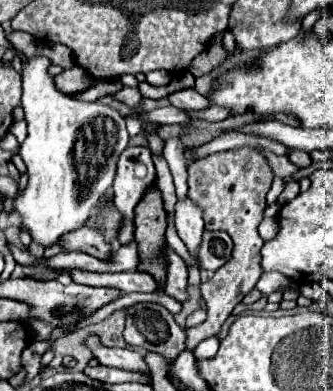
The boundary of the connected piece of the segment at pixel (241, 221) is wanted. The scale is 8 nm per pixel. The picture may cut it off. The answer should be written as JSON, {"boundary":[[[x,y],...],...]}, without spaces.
{"boundary":[[[239,148],[229,152],[217,152],[189,166],[189,192],[187,196],[203,210],[205,230],[223,230],[231,236],[235,252],[229,264],[215,272],[211,280],[201,284],[201,294],[207,304],[207,320],[187,330],[187,350],[195,350],[205,338],[217,336],[223,322],[229,318],[233,308],[253,290],[261,276],[261,246],[263,240],[257,234],[257,226],[263,220],[265,196],[271,188],[273,172],[267,160],[257,148]]]}

